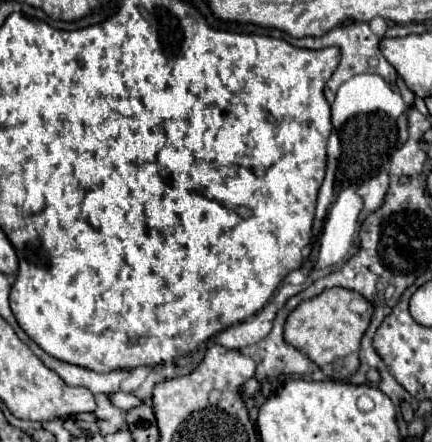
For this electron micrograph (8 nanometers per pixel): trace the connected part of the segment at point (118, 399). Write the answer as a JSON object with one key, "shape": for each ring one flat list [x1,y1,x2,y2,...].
{"shape":[[125,392,111,394,111,400,113,400,113,404,115,404,117,408,121,408,121,410,131,410,131,408,143,404,141,398,137,398,137,396,133,396,133,394,125,394]]}

